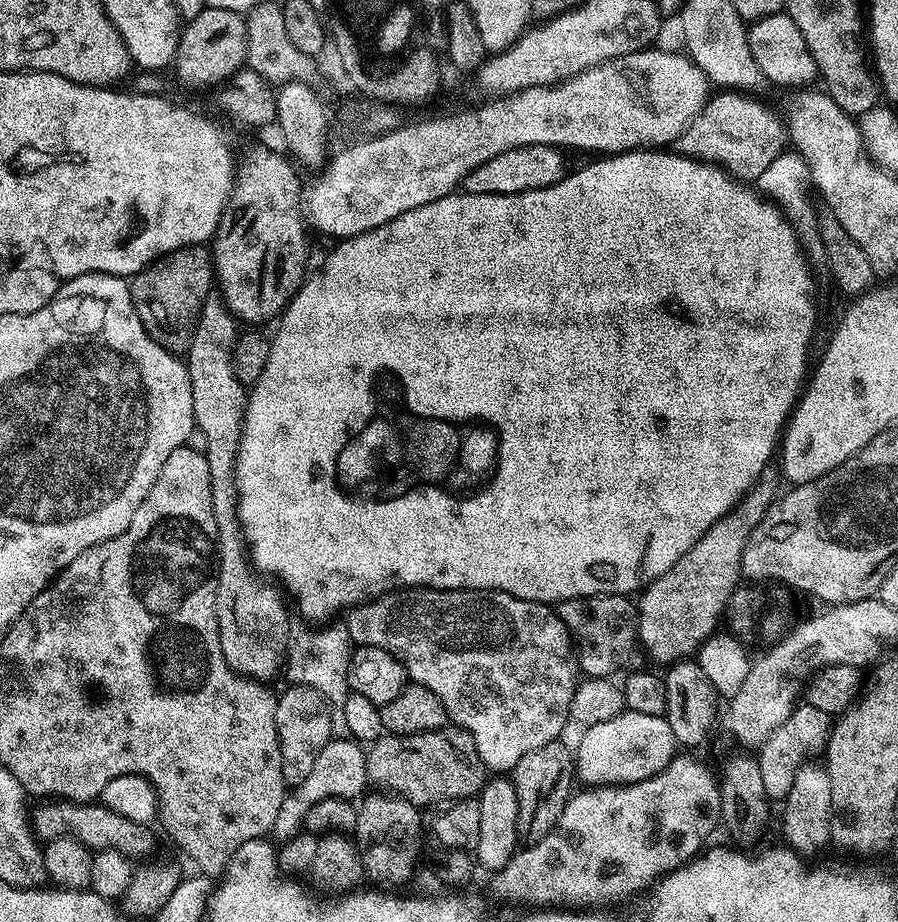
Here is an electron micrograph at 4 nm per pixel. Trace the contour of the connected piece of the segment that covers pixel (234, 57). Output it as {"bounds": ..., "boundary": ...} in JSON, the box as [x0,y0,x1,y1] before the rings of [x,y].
{"bounds":[174,6,247,89],"boundary":[[[206,6],[183,25],[174,69],[177,78],[188,88],[215,89],[227,82],[239,68],[245,67],[247,59],[245,17],[234,10]]]}

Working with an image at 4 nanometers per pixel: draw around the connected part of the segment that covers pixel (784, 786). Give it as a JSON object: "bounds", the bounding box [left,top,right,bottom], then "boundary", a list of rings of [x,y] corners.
{"bounds":[758,702,833,801],"boundary":[[[804,702],[793,707],[790,718],[786,718],[786,722],[782,722],[782,726],[778,726],[776,733],[758,750],[762,782],[766,785],[769,800],[783,801],[792,788],[796,773],[805,763],[804,756],[816,756],[819,752],[821,755],[827,749],[833,725],[833,717],[829,713],[818,710],[813,704]]]}

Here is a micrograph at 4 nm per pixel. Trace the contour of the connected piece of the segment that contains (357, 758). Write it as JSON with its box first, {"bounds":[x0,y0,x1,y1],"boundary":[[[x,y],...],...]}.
{"bounds":[271,738,370,842],"boundary":[[[350,738],[345,739],[329,740],[328,745],[318,754],[318,758],[314,762],[314,770],[310,770],[310,775],[285,795],[282,806],[278,809],[278,818],[274,818],[274,826],[271,831],[271,835],[277,836],[278,841],[285,842],[303,829],[306,810],[310,810],[310,806],[318,806],[318,802],[322,802],[326,798],[355,801],[365,795],[364,787],[369,787],[370,784],[368,757],[365,749],[359,743]]]}

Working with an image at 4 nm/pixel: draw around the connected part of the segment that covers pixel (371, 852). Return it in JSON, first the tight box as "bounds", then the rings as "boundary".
{"bounds":[354,794,421,886],"boundary":[[[371,794],[365,795],[363,799],[359,801],[356,813],[358,814],[358,822],[356,823],[356,831],[354,833],[354,843],[356,850],[360,854],[360,861],[364,867],[365,877],[370,881],[373,880],[373,885],[384,886],[380,884],[404,884],[412,875],[416,872],[416,863],[420,860],[420,812],[421,809],[417,805],[412,804],[408,800],[401,800],[399,796],[395,794],[376,794],[380,796],[371,796]]]}

